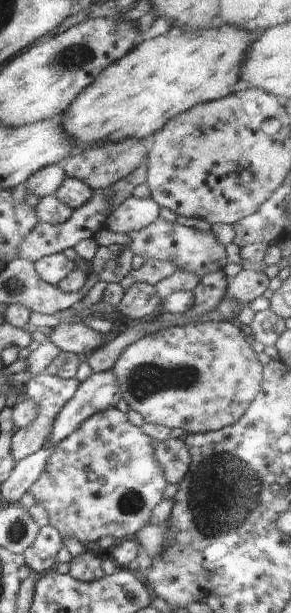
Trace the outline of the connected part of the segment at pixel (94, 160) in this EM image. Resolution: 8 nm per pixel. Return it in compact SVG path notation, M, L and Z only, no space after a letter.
M127 138L115 144L93 145L91 148L74 150L58 164L63 168L67 178L77 178L93 191L109 188L116 181L131 173L146 157L148 150L144 139Z

